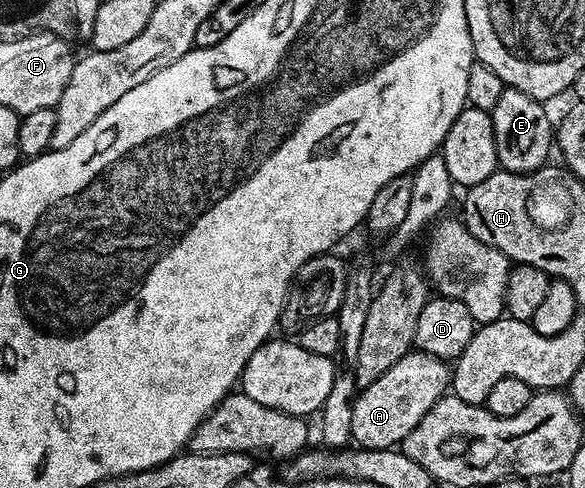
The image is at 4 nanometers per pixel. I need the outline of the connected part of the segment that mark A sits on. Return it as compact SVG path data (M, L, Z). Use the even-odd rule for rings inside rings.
M413 349L402 356L394 368L378 376L374 384L357 393L351 410L351 439L366 450L387 450L401 445L404 438L418 428L422 416L449 393L451 380L452 372L445 359Z

